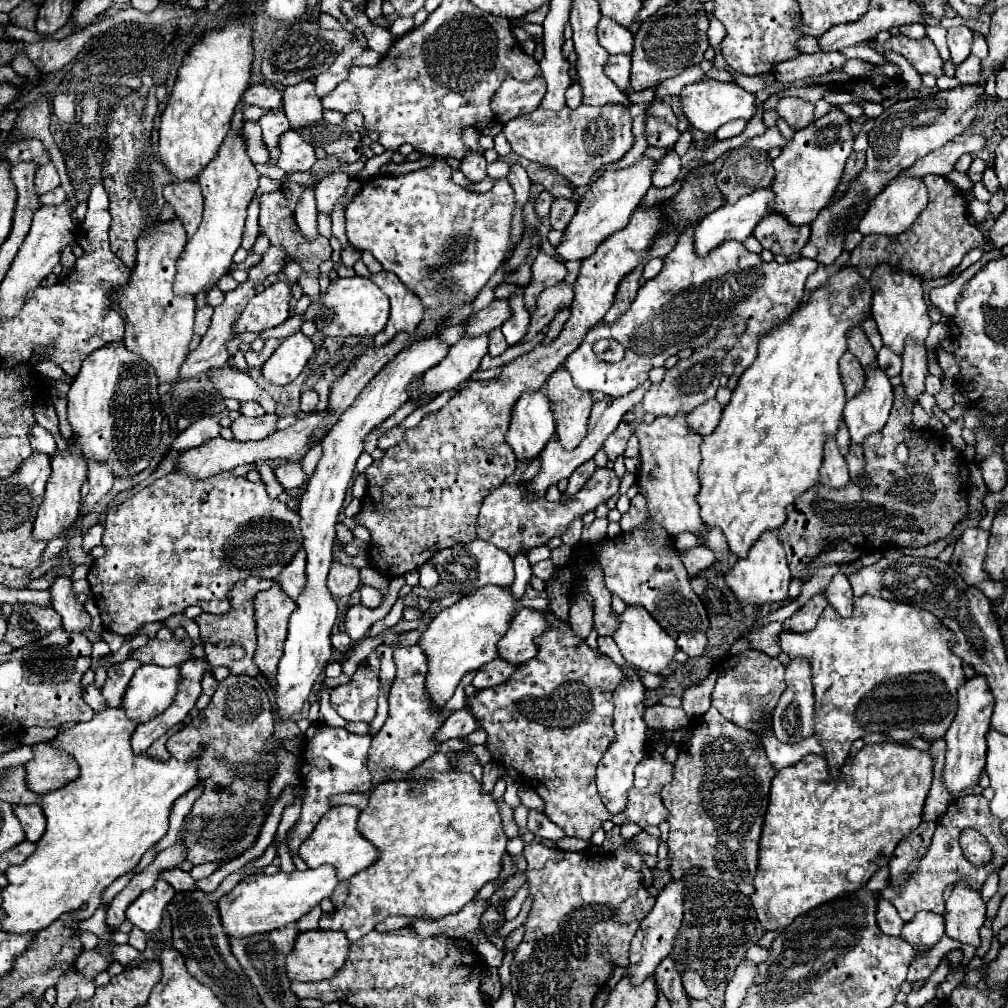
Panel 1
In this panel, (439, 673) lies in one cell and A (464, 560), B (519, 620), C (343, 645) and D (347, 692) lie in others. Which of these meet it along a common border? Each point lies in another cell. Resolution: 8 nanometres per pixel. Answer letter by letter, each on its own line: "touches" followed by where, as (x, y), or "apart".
A: touches (486, 585)
B: touches (502, 637)
C: apart
D: apart

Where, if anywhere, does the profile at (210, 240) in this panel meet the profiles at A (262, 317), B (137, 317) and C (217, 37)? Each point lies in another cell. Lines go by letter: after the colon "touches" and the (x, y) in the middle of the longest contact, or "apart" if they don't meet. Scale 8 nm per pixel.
A: apart
B: touches (176, 273)
C: touches (213, 158)

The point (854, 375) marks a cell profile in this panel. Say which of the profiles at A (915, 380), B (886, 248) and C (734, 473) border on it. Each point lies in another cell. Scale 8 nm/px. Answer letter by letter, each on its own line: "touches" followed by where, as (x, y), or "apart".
A: apart
B: apart
C: touches (841, 375)

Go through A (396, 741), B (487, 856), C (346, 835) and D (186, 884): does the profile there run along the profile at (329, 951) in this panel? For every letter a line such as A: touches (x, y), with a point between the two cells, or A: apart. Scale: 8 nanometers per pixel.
A: apart
B: touches (336, 929)
C: apart
D: apart

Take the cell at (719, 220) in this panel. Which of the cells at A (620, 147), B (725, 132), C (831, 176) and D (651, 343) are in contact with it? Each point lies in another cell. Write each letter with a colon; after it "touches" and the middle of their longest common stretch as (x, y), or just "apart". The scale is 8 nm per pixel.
A: apart
B: apart
C: touches (774, 199)
D: touches (714, 247)

